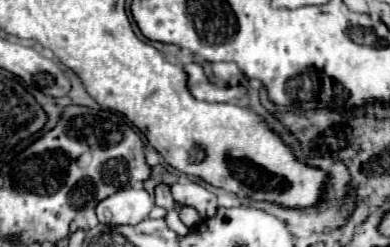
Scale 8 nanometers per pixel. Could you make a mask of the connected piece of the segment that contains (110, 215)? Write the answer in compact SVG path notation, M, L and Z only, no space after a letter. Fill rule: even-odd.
M126 188L104 198L96 206L102 224L138 224L154 208L154 200L144 188Z

